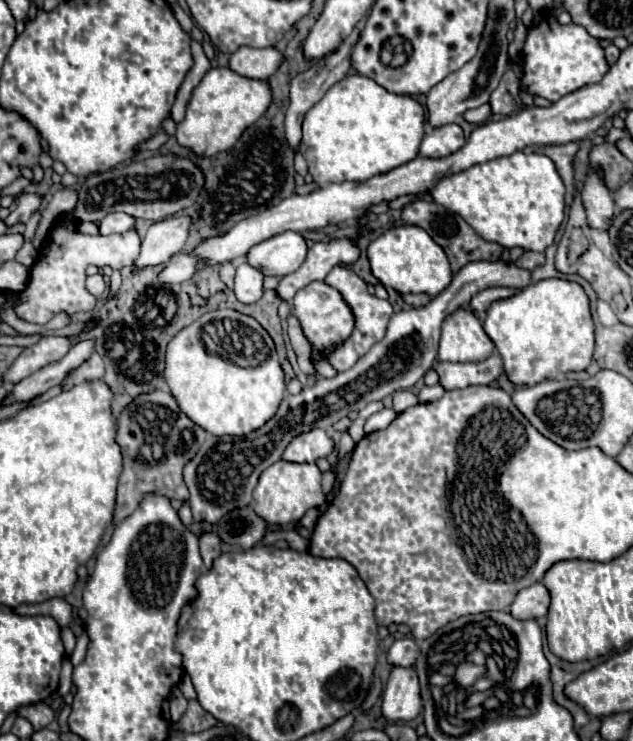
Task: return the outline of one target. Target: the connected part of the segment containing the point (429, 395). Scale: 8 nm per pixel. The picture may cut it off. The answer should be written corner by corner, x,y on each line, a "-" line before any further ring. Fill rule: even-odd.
440,384
434,386
424,386
418,394
419,403
433,402
440,399
445,393
444,388

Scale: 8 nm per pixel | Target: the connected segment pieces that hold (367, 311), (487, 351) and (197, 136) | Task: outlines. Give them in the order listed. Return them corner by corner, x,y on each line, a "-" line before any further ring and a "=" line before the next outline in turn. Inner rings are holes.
336,265
336,267
326,275
324,283
330,285
330,287
334,287
336,291
340,291
342,299
346,301
346,305
350,307
350,311
352,311
352,315
354,315
354,331
352,331
352,335
350,335
346,341
334,345
334,349
328,353
330,365
332,365
336,371
346,371
346,369
350,369
362,355
366,355
366,351
370,351
370,347
372,347
374,343
378,343
378,339
382,339
382,335
386,333
386,323
388,323
388,319
390,319
390,315
392,315
394,311
392,311
392,305
390,305
388,301
378,299
376,295
370,295
368,289
366,289
366,283
364,283
350,267
=
460,307
454,315
450,315
444,321
440,349
438,349
440,361
478,363
490,357
492,353
494,353
494,343
486,335
482,323
472,311
=
212,67
202,81
194,87
186,107
186,117
176,123
176,139
180,145
192,149
198,155
216,155
230,149
242,131
264,115
272,101
268,81
242,77
230,67

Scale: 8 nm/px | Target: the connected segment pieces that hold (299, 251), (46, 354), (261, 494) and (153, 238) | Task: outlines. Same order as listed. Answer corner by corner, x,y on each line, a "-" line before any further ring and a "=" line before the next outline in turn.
284,231
254,245
248,253
248,263
258,267
264,275
284,277
294,273
306,259
306,239
296,231
=
42,337
36,345
22,349
22,353
2,375
2,383
10,383
10,385
20,383
28,375
50,363
50,359
62,359
62,355
66,355
66,347
70,347
70,339
=
278,461
270,465
258,479
258,485
254,489
254,509
270,525
286,525
298,521
304,517
308,509
326,503
326,495
320,487
320,481
322,481
322,473
314,463
=
188,215
170,217
150,225
142,241
142,251
140,251
140,257
136,259
136,265
156,267
166,263
170,255
176,255
178,251
184,249
190,225
192,225
192,219

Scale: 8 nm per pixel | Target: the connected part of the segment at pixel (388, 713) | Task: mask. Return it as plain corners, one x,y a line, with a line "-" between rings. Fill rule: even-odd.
394,667
384,691
382,713
390,721
412,721
422,709
414,667

